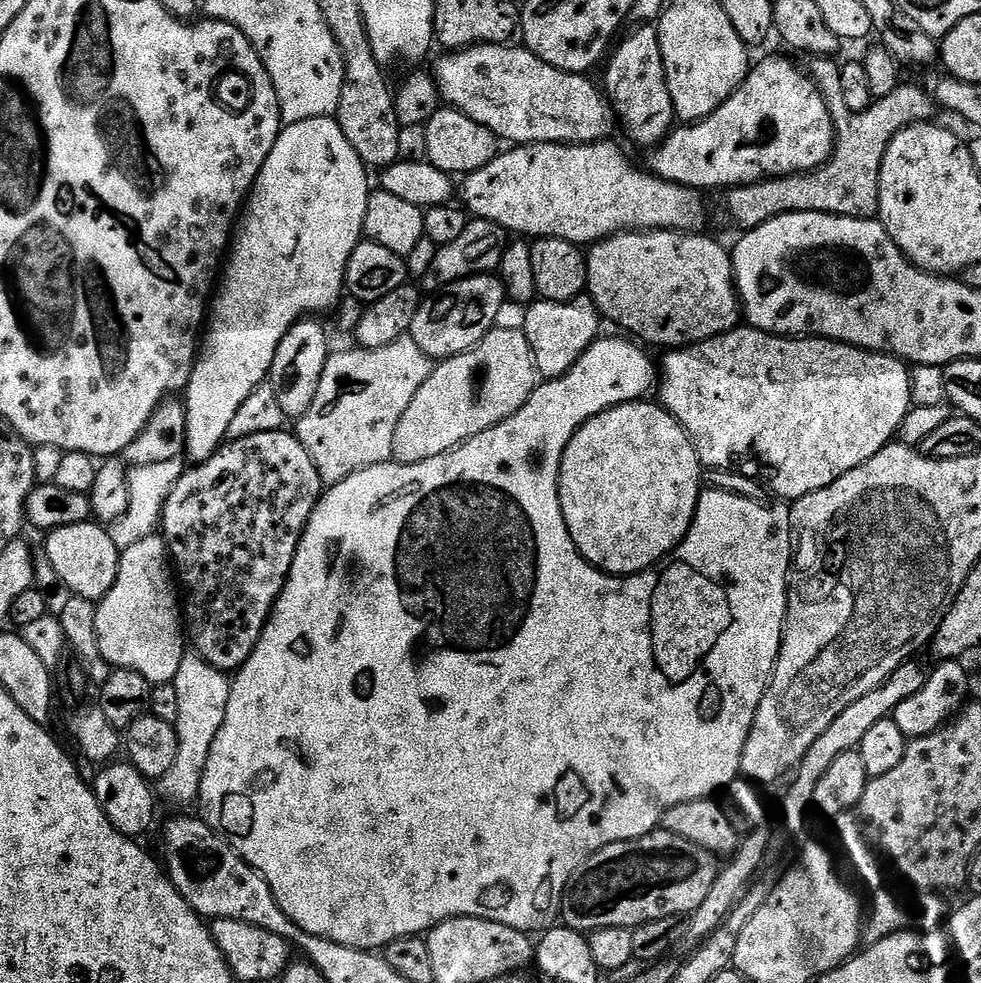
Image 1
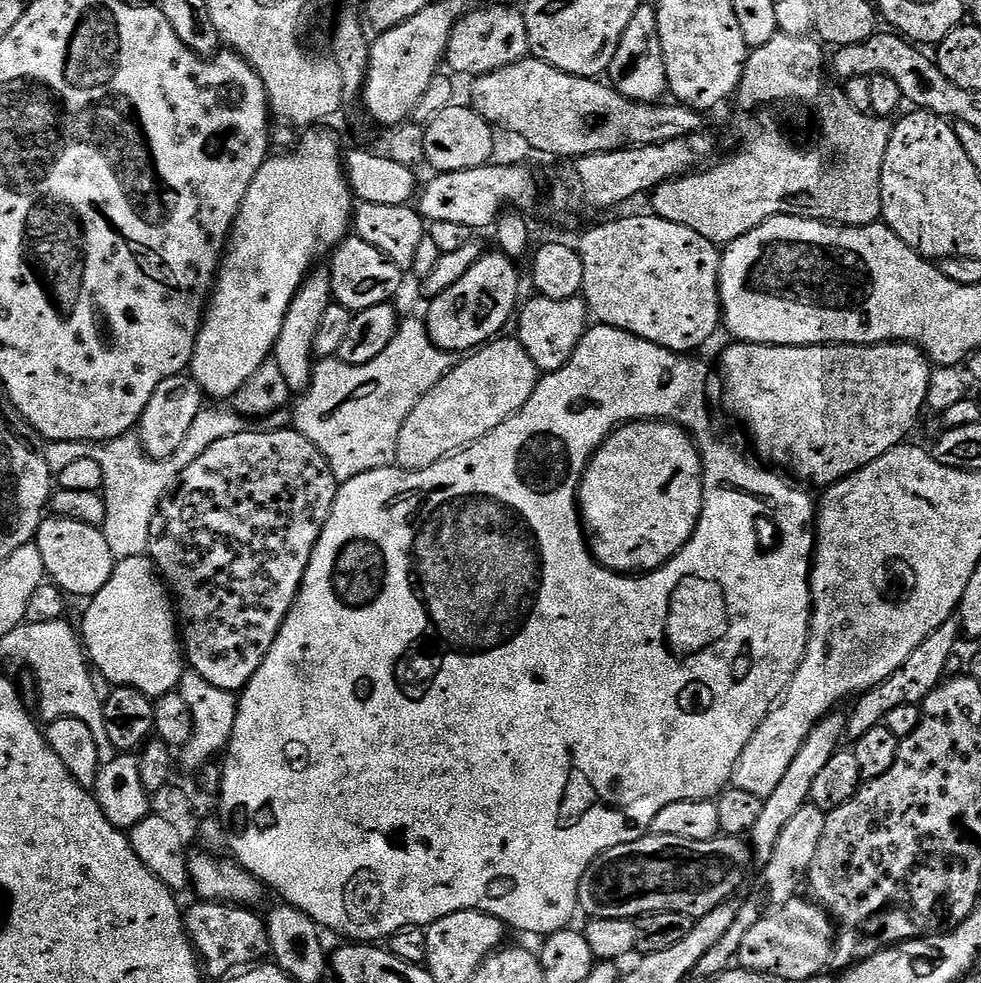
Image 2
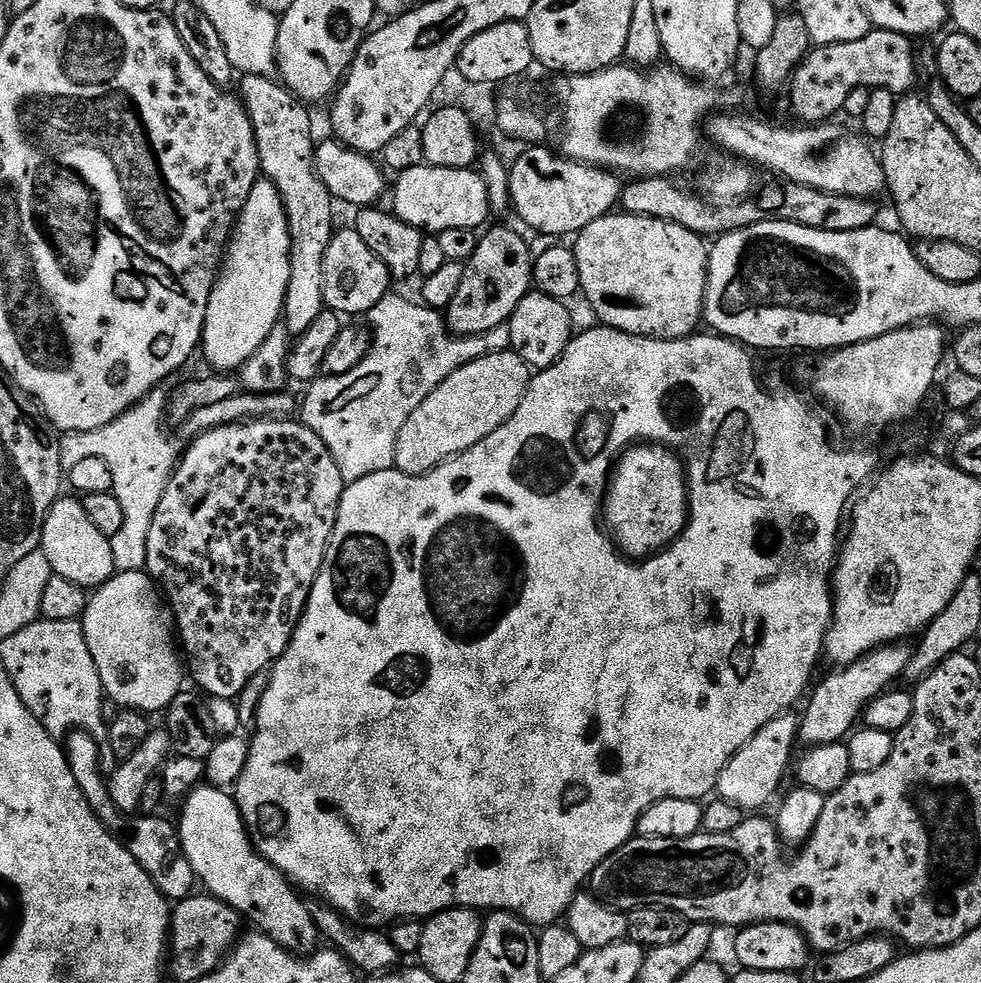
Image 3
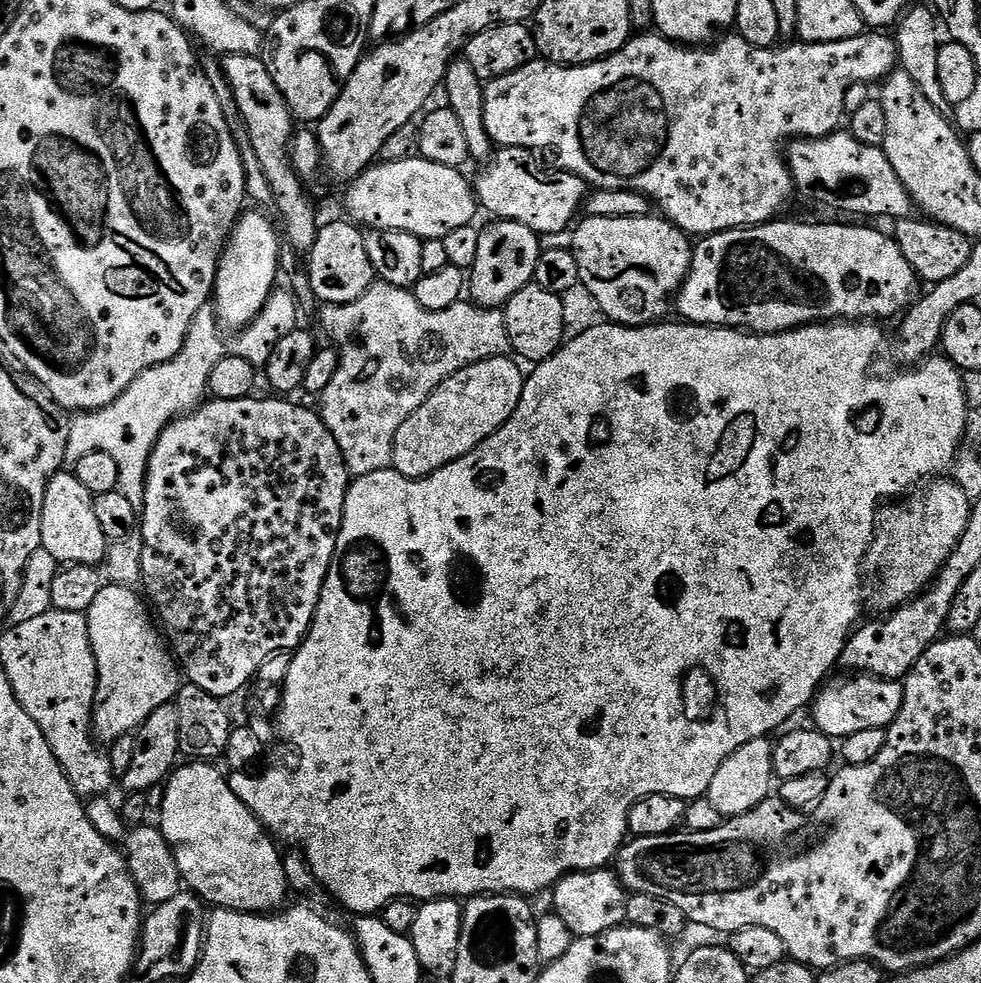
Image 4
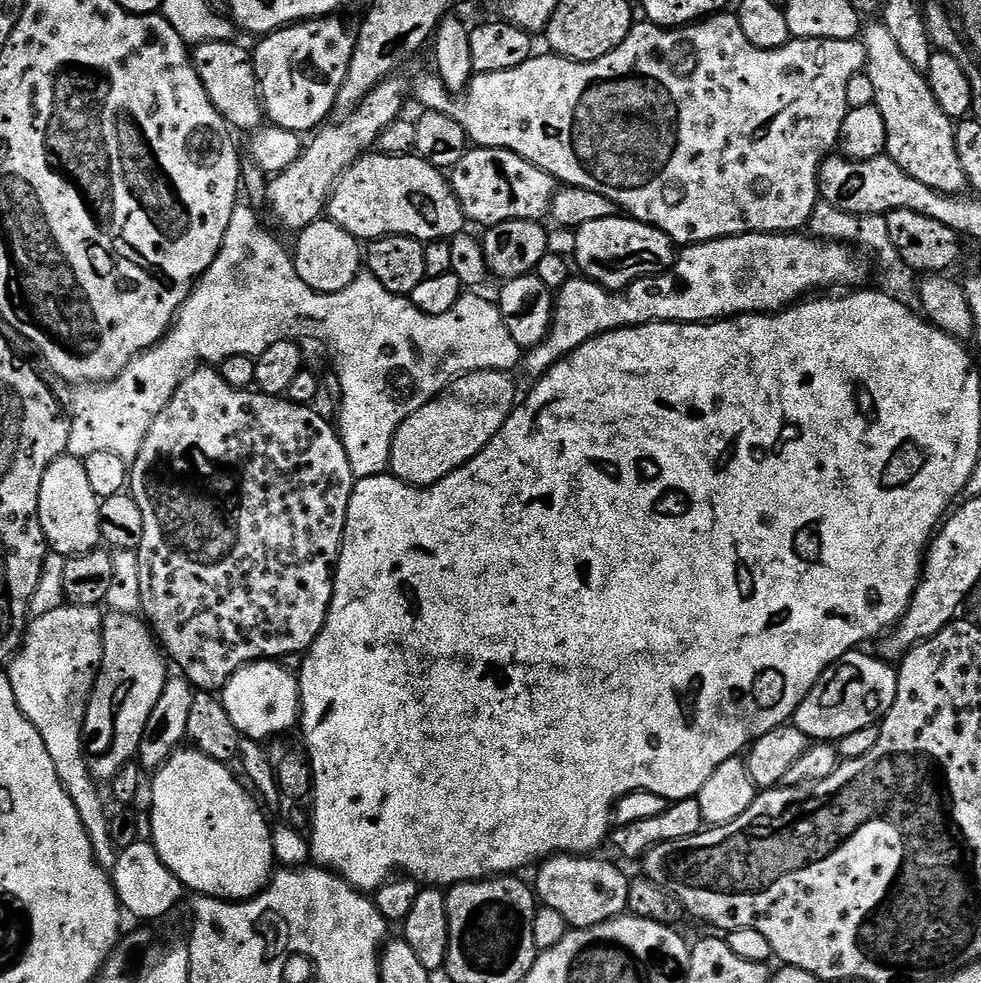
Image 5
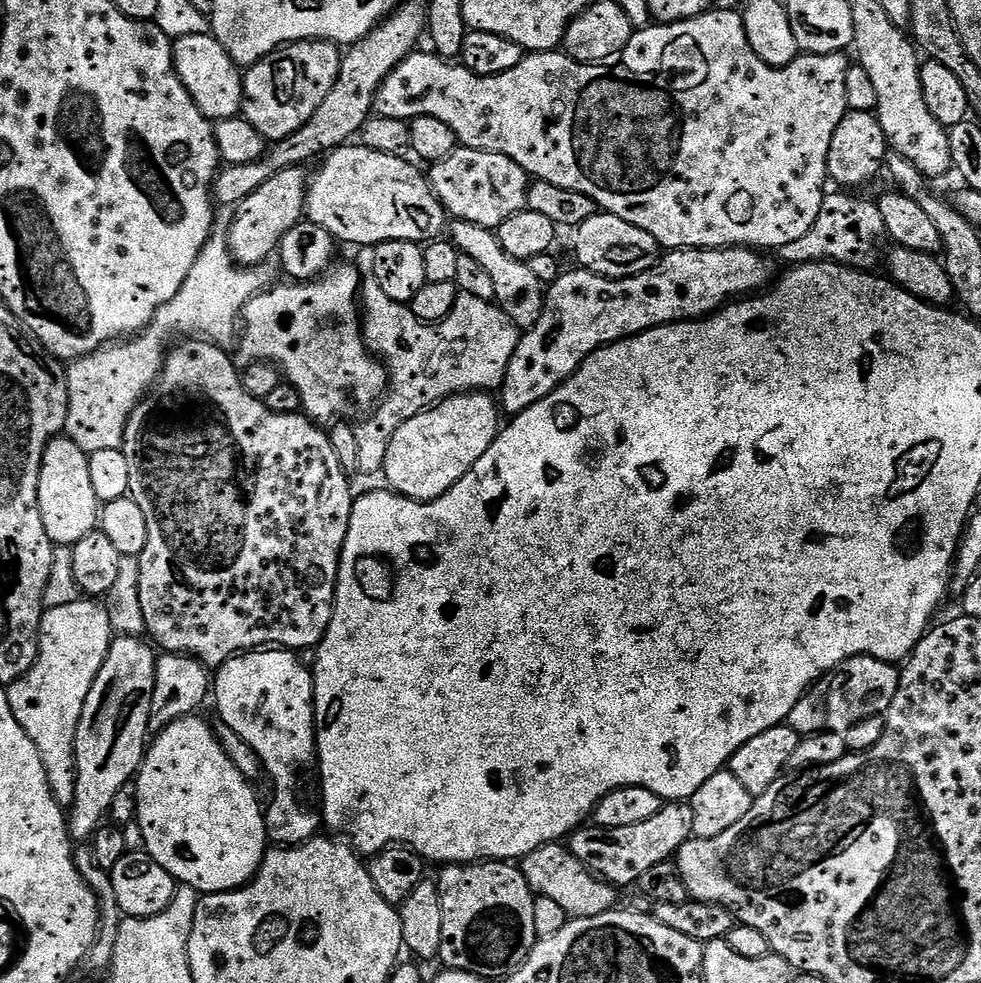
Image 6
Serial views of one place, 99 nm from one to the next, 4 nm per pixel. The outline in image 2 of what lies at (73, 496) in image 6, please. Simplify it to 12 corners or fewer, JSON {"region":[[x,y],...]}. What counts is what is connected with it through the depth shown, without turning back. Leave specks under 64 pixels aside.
{"region":[[45,518],[34,543],[65,593],[95,594],[114,558],[100,528]]}

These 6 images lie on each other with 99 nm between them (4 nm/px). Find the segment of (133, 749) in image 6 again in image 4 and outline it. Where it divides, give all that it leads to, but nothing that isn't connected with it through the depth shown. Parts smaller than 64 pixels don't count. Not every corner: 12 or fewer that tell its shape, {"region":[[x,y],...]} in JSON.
{"region":[[135,587],[88,611],[92,726],[135,733],[182,673]]}

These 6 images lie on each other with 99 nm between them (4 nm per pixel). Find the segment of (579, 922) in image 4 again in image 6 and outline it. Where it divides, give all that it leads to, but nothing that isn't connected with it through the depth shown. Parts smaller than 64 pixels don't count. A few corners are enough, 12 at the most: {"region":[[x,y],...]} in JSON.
{"region":[[563,843],[518,866],[537,896],[573,920],[617,907],[617,885]]}

